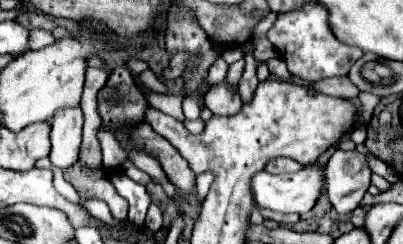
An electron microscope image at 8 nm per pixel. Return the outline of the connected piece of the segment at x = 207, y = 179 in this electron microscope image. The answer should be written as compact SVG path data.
M212 171L200 173L200 175L196 177L196 193L198 193L200 197L204 197L204 195L208 193L208 189L210 189L212 181L214 181L214 173L212 173Z

